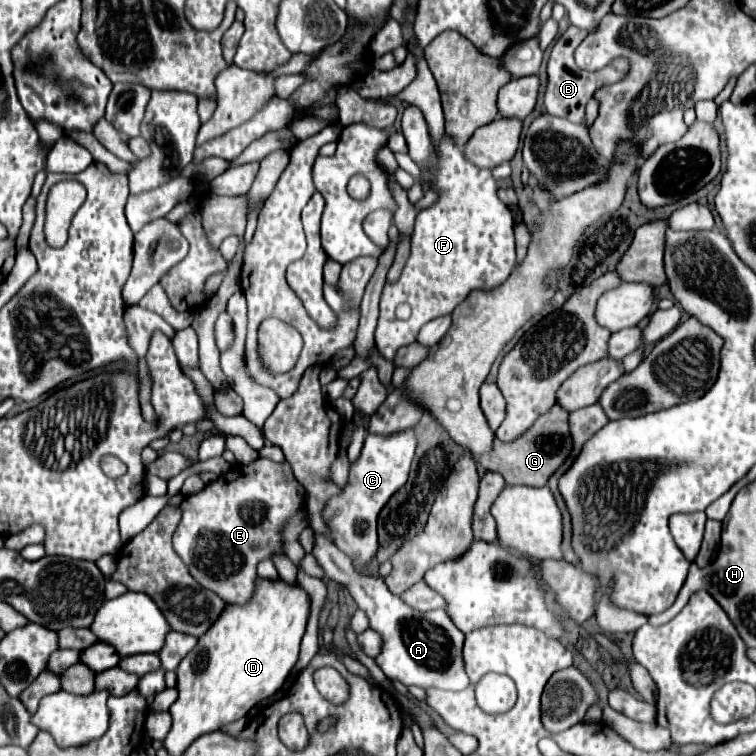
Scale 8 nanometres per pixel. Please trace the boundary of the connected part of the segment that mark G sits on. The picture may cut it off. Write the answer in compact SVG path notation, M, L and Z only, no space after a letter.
M554 404L538 422L518 440L514 442L500 442L494 440L494 450L490 454L480 456L480 464L486 470L500 472L508 484L526 484L526 486L546 486L548 478L564 464L564 460L572 452L572 438L570 438L570 424L568 412L562 406Z

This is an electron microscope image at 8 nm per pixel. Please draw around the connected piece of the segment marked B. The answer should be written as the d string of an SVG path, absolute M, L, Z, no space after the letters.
M570 26L560 36L560 40L554 44L554 48L550 52L550 60L548 60L548 88L544 94L544 106L546 106L548 114L566 118L570 122L584 122L586 120L586 104L594 96L594 92L606 84L620 82L630 72L630 62L626 58L616 58L614 62L610 62L606 68L602 68L598 72L586 72L586 70L578 68L574 62L574 50L586 38L586 34L588 32Z

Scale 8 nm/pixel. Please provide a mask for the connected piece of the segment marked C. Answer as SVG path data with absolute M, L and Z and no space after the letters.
M412 428L394 432L390 436L368 434L360 458L350 466L348 486L344 488L342 494L338 494L338 498L330 498L324 510L326 522L330 524L330 532L334 536L334 544L362 566L366 566L378 550L378 536L376 536L378 512L384 508L390 496L406 484L416 444L418 438Z

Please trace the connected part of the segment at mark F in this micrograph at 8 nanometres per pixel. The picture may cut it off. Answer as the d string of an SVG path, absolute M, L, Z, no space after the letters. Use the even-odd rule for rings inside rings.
M408 106L402 116L402 132L408 144L408 156L418 164L422 172L428 174L428 180L424 182L424 190L434 190L438 194L438 200L418 212L414 234L412 234L412 250L406 260L406 266L396 282L386 282L380 298L380 318L376 328L376 348L378 352L388 360L394 362L396 350L402 346L408 346L416 342L420 328L438 318L446 312L452 312L472 290L490 290L498 284L502 284L514 264L516 264L516 250L514 250L514 218L508 206L498 198L498 180L492 176L492 170L480 170L468 158L464 156L464 150L456 146L454 138L448 134L442 134L440 144L436 146L430 136L430 128L422 116L422 112L416 106ZM400 304L408 304L412 308L412 314L408 320L396 318L396 308Z

